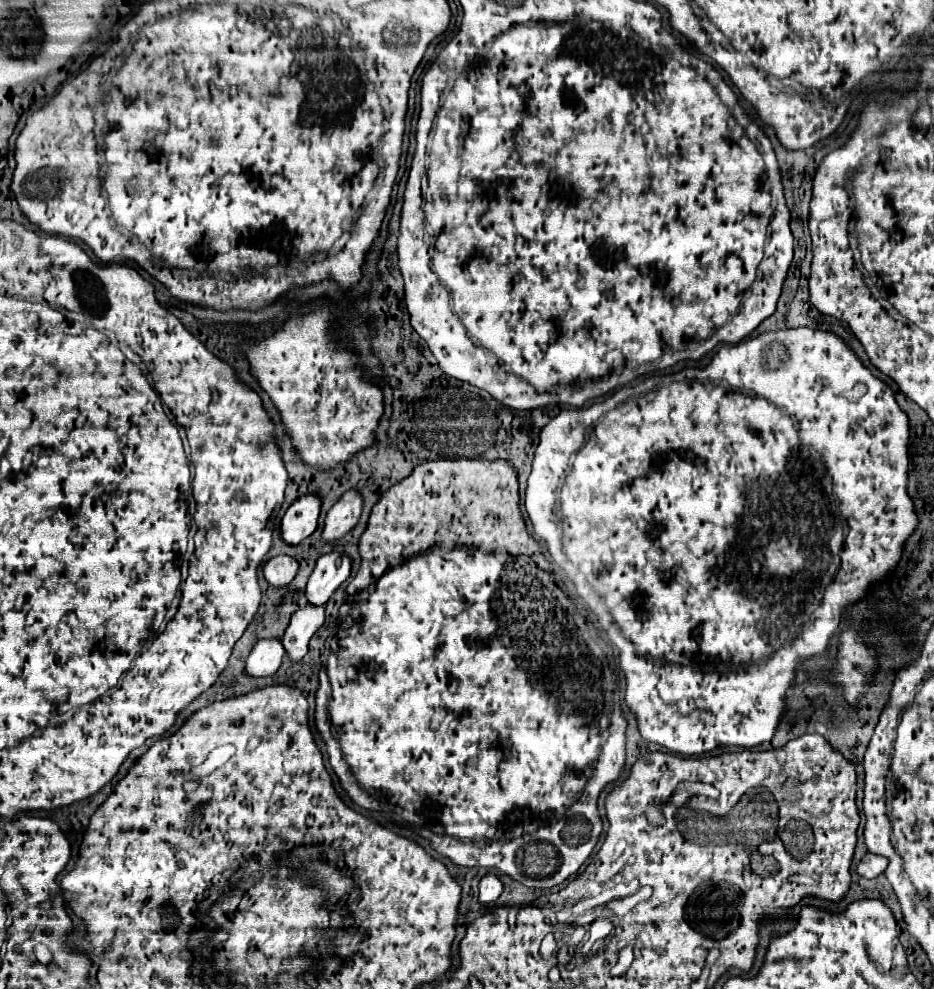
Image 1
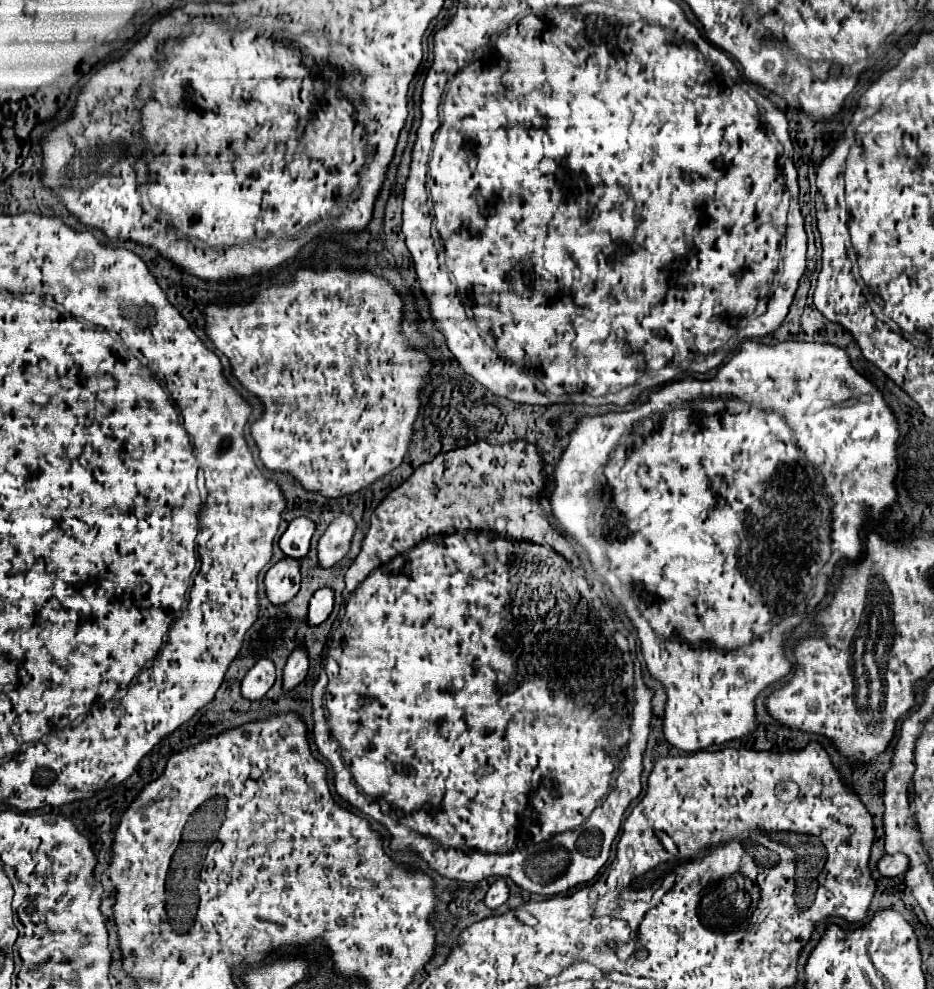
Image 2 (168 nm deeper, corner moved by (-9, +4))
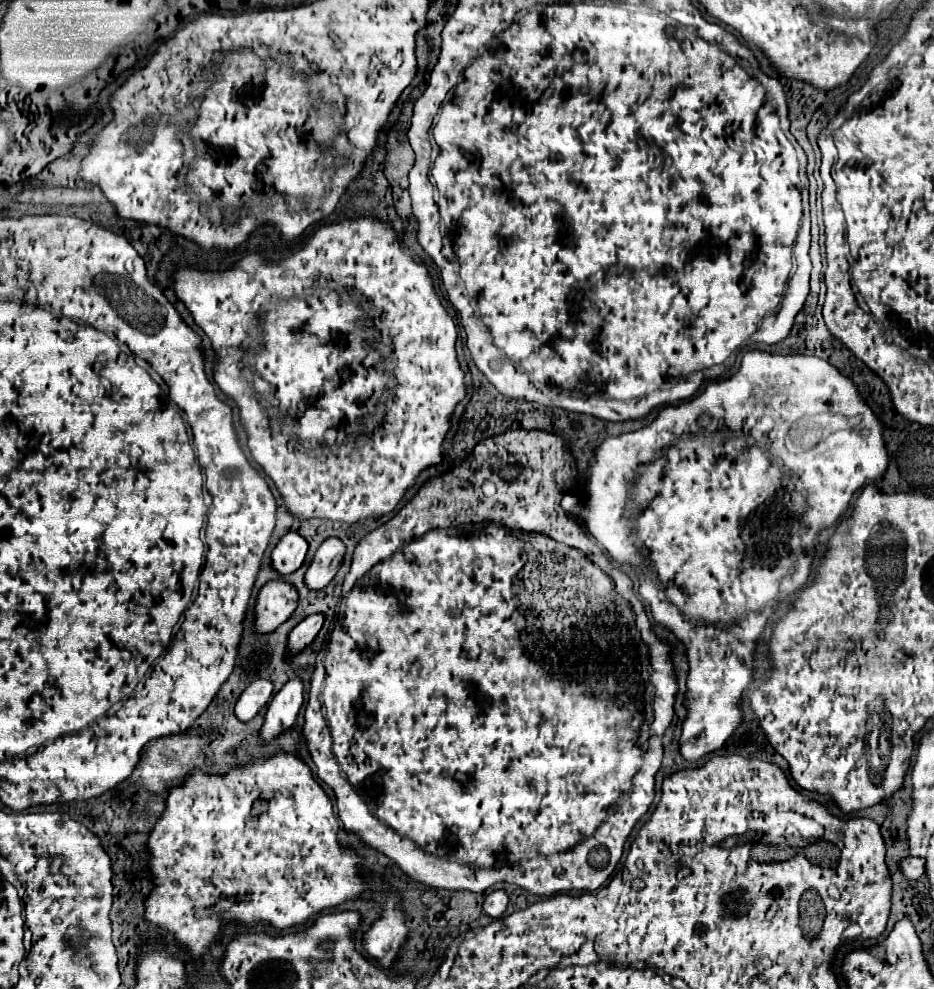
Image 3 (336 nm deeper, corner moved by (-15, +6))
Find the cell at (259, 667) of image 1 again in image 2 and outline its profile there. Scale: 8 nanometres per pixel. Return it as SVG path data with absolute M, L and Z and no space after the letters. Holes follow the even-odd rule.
M270 658L258 660L242 680L242 696L248 700L260 700L276 680L276 666Z

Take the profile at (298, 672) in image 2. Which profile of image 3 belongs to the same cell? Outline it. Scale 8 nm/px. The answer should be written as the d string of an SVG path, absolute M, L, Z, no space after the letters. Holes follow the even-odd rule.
M292 678L284 684L284 688L272 698L268 706L268 714L264 716L264 724L260 728L260 740L266 744L280 734L284 734L296 722L300 706L304 702L304 688L300 678Z

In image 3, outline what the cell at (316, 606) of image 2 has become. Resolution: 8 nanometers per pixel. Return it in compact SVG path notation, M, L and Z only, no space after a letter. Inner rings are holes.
M312 614L312 616L304 618L300 624L296 624L292 628L292 632L288 634L286 658L292 658L292 656L300 654L316 638L322 624L324 624L324 614Z

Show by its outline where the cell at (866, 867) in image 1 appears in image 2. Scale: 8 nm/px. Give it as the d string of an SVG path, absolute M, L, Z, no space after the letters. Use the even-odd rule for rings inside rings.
M884 854L878 860L876 868L882 876L890 876L890 878L892 876L902 876L908 870L908 856L904 856L904 854L892 854L892 856Z

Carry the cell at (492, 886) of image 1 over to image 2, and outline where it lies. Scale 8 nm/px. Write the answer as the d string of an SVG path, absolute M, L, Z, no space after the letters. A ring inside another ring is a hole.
M500 878L500 880L496 880L496 882L490 886L490 890L486 892L484 902L486 902L488 908L498 908L498 906L502 906L506 900L508 900L508 884L506 884L506 880Z

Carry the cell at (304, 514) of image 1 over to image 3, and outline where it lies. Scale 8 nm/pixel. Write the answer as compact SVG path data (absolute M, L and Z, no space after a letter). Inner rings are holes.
M288 532L272 550L270 564L278 574L286 576L302 566L306 552L308 552L308 542L298 532Z

